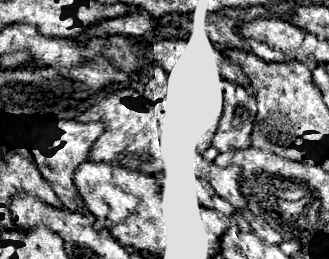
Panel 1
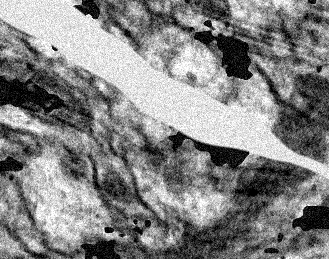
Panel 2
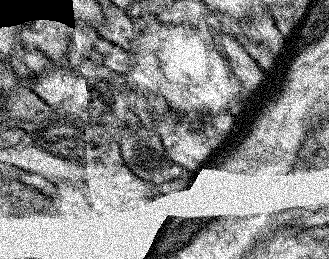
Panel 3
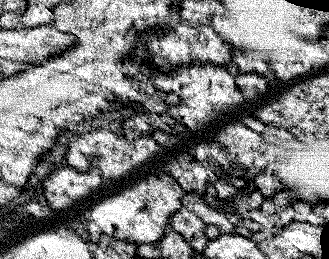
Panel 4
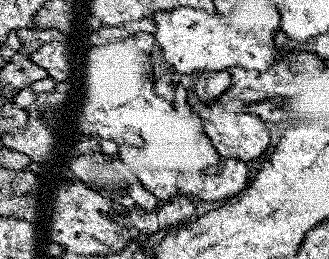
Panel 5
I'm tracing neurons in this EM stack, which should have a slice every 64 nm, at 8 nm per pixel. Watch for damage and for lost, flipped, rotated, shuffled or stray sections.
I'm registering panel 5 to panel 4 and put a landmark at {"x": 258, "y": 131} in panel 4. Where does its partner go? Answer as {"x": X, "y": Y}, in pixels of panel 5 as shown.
{"x": 28, "y": 158}

